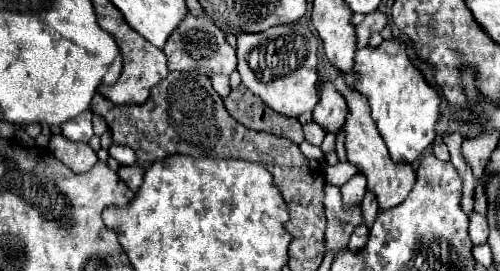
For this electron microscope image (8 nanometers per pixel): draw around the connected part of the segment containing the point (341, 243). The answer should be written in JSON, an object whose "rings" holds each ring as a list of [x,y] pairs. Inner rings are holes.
{"rings":[[[326,182],[324,188],[324,214],[326,214],[326,234],[324,234],[324,248],[326,252],[340,252],[348,246],[348,238],[358,224],[362,224],[360,206],[356,210],[344,212],[342,210],[342,194],[338,186]]]}

